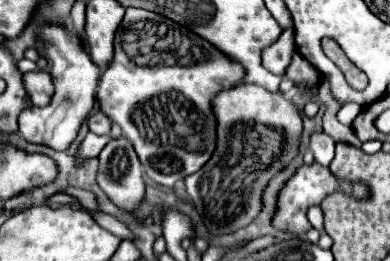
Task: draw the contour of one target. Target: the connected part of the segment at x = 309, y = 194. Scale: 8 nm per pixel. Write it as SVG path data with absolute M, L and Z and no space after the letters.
M314 162L314 164L310 164L310 166L302 164L302 166L284 182L284 186L282 186L282 188L278 190L278 194L276 194L276 210L274 210L274 216L272 216L272 226L274 226L276 230L290 232L290 234L294 234L296 238L302 238L302 236L312 228L312 224L310 224L308 218L306 218L308 208L320 204L326 196L336 194L336 192L342 192L342 194L346 194L346 196L352 196L354 200L360 200L360 202L364 202L364 200L370 198L370 188L368 188L366 182L362 182L362 180L354 182L354 180L338 178L330 168L326 168L326 166L318 164L318 162Z

